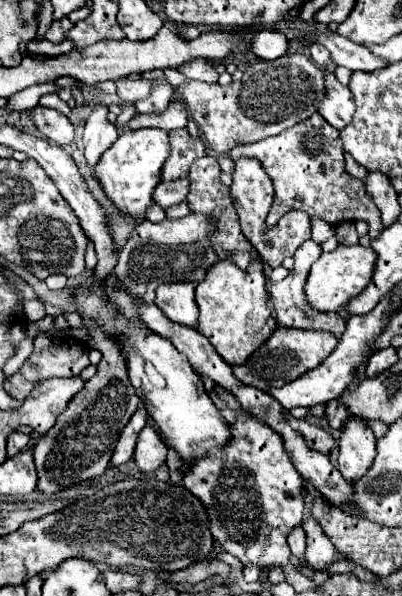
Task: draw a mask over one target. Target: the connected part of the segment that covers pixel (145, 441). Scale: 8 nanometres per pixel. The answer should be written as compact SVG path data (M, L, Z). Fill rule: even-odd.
M144 426L140 436L138 436L138 444L134 450L134 462L142 472L150 472L160 468L166 462L166 444L162 442L162 438L158 436L158 432L152 426Z

